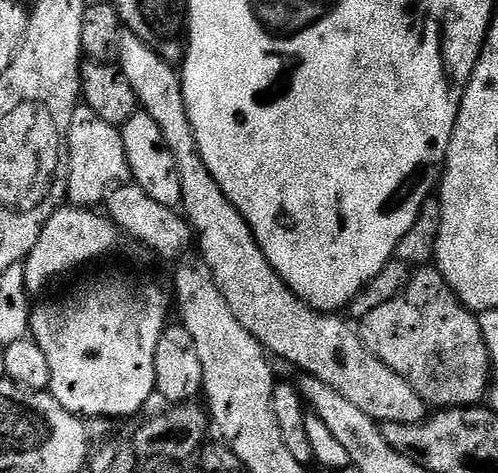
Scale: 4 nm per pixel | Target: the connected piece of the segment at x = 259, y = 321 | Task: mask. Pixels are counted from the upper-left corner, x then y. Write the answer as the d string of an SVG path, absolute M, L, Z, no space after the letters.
M125 32L122 33L119 43L119 69L122 74L127 76L127 80L131 80L131 88L135 88L135 96L140 109L147 116L151 116L151 120L155 120L155 124L159 124L163 136L167 139L167 146L175 155L183 188L183 200L181 201L183 213L189 219L190 226L193 227L193 233L199 243L199 250L201 246L202 252L205 253L203 255L205 265L213 273L213 279L219 292L223 292L223 300L227 300L231 312L235 312L235 320L239 320L239 324L243 324L243 328L247 328L247 332L251 332L251 336L258 338L270 355L277 357L278 354L279 357L286 358L291 365L305 370L301 372L308 377L323 380L323 384L335 388L335 392L339 392L339 396L351 400L351 404L355 404L355 408L367 412L367 416L371 416L374 422L378 424L382 422L394 422L395 424L424 422L427 417L427 404L421 399L419 392L415 392L413 385L407 380L403 380L403 376L399 376L399 372L387 368L387 364L383 364L383 360L379 360L379 356L371 353L363 344L360 333L354 327L352 330L348 326L350 323L344 317L341 319L341 316L336 313L311 309L277 275L275 268L261 251L261 245L255 240L249 221L241 215L239 208L235 208L235 204L231 204L231 200L225 195L223 188L219 188L215 176L211 176L211 172L199 152L195 128L189 119L187 104L183 96L181 76L175 69L174 63L168 62L166 58L160 58L143 40L139 40L134 34Z

